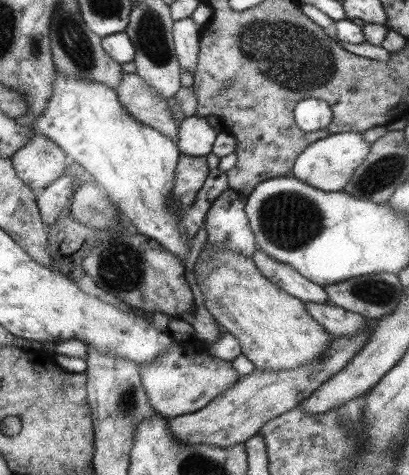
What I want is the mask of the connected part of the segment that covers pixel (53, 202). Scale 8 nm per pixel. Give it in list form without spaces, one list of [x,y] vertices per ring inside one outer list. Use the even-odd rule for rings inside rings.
[[[63,174],[36,193],[35,201],[39,210],[39,217],[46,228],[52,226],[57,217],[60,216],[63,207],[69,202],[69,194],[72,192],[72,177]]]

